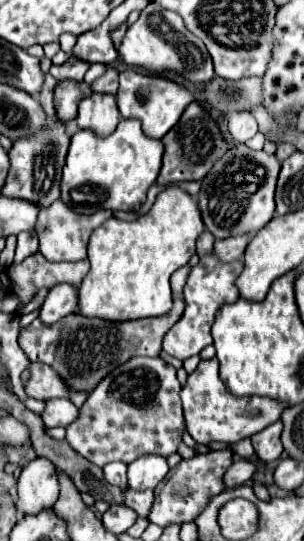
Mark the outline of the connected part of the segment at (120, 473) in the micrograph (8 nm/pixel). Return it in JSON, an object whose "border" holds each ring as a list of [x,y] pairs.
{"border":[[[112,462],[104,466],[104,478],[122,490],[126,490],[126,464],[124,462]]]}

